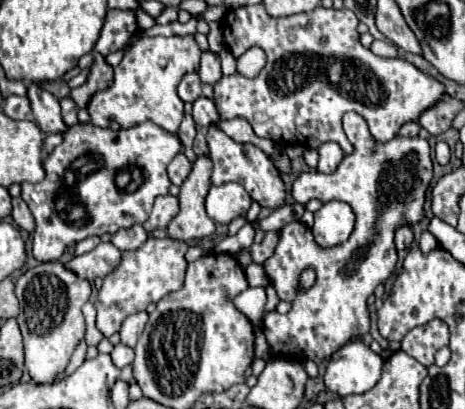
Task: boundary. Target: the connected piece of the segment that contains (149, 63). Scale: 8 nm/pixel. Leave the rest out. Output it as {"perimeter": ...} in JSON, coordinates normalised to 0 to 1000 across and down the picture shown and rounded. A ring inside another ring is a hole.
{"perimeter":[[[415,86],[299,95],[247,164],[247,203],[230,222],[200,232],[187,262],[196,301],[234,311],[234,291],[243,286],[265,315],[273,315],[308,296],[329,296],[363,325],[381,325],[394,291],[394,247],[376,213],[398,178],[428,174],[428,134],[432,120]]]}

